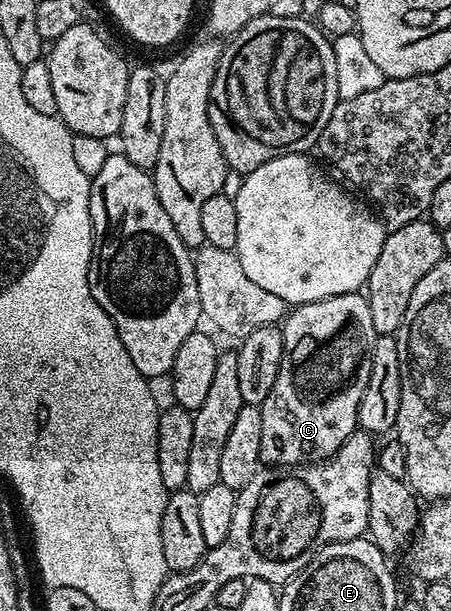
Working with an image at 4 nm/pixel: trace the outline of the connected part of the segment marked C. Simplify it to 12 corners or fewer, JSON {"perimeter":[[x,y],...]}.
{"perimeter":[[361,293],[298,303],[261,462],[330,459],[358,430],[378,336]]}

